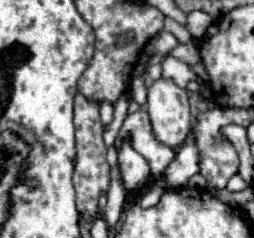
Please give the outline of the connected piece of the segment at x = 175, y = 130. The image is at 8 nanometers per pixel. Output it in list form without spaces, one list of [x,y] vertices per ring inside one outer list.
[[[171,79],[153,81],[145,103],[147,113],[149,113],[149,105],[151,105],[151,127],[153,127],[155,139],[159,139],[163,145],[171,149],[179,149],[191,131],[191,111],[189,111],[189,99],[185,89],[177,87]]]

